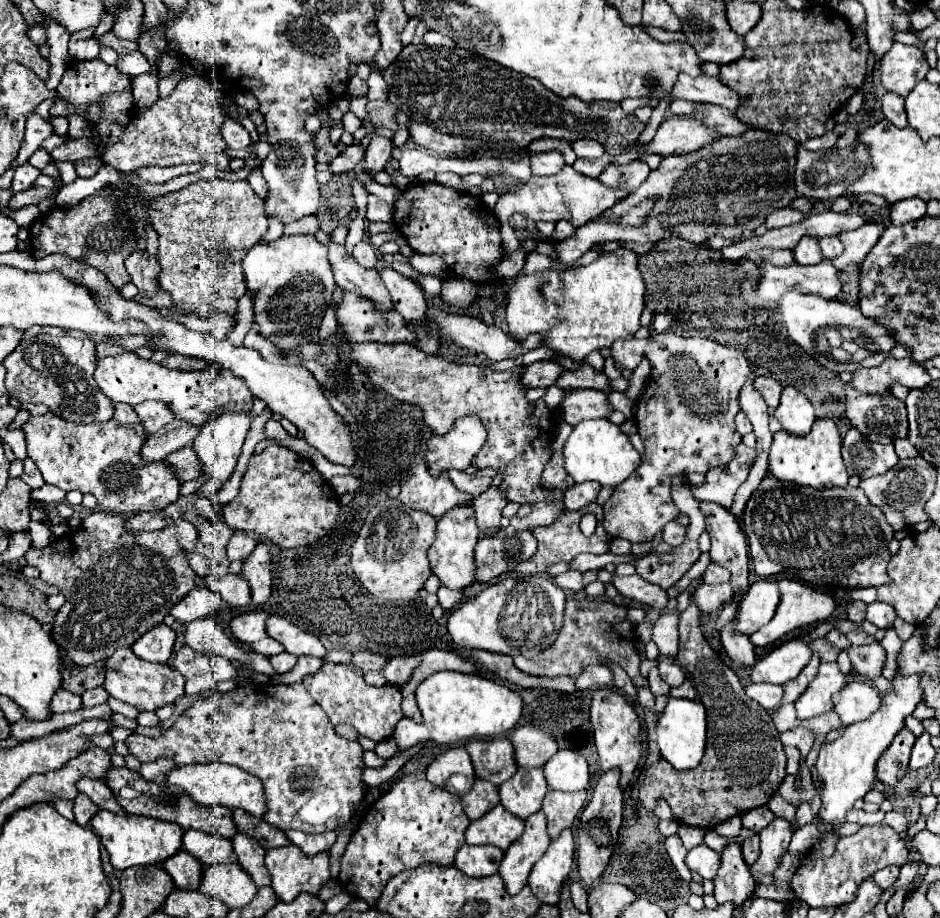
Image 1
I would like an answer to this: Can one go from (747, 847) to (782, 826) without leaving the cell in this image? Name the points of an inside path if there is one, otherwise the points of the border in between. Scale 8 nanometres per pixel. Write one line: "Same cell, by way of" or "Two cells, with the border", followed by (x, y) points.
Two cells, with the border (750, 867), (752, 867), (756, 863), (756, 860), (758, 860), (758, 858), (760, 857), (761, 840), (758, 836), (758, 833)

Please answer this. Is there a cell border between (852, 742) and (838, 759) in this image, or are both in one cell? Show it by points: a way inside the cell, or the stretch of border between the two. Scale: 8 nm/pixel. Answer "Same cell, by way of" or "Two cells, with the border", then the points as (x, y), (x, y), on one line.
Same cell, by way of (849, 753)

